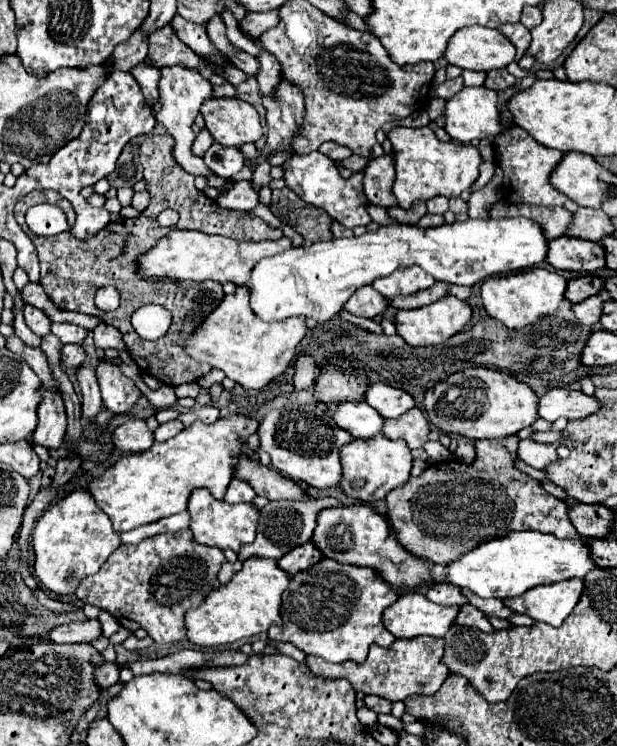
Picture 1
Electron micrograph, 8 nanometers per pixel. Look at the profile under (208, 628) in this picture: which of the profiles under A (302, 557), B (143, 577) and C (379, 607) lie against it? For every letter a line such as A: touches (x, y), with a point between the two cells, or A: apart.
A: touches (282, 568)
B: touches (193, 607)
C: touches (281, 604)

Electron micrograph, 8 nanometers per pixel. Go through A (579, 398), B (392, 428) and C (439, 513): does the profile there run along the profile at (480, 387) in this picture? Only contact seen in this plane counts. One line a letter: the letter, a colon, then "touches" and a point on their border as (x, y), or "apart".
A: touches (538, 408)
B: touches (428, 419)
C: touches (494, 438)

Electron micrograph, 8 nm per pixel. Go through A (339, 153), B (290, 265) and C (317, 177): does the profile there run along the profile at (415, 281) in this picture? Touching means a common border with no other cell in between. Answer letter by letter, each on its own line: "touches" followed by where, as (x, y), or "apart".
A: apart
B: touches (407, 267)
C: apart

